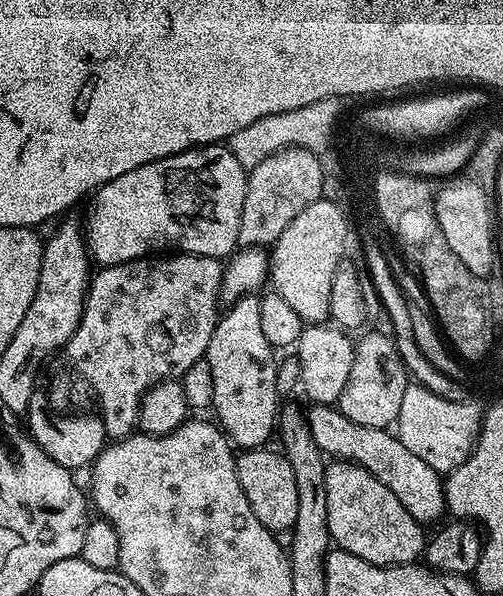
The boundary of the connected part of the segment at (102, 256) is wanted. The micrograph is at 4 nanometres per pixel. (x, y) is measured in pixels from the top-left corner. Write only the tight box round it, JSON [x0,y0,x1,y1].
[82,143,248,266]

